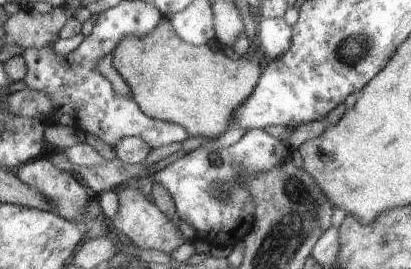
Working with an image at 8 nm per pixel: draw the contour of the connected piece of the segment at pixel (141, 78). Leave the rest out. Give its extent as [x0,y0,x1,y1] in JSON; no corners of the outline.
[112,21,263,140]

